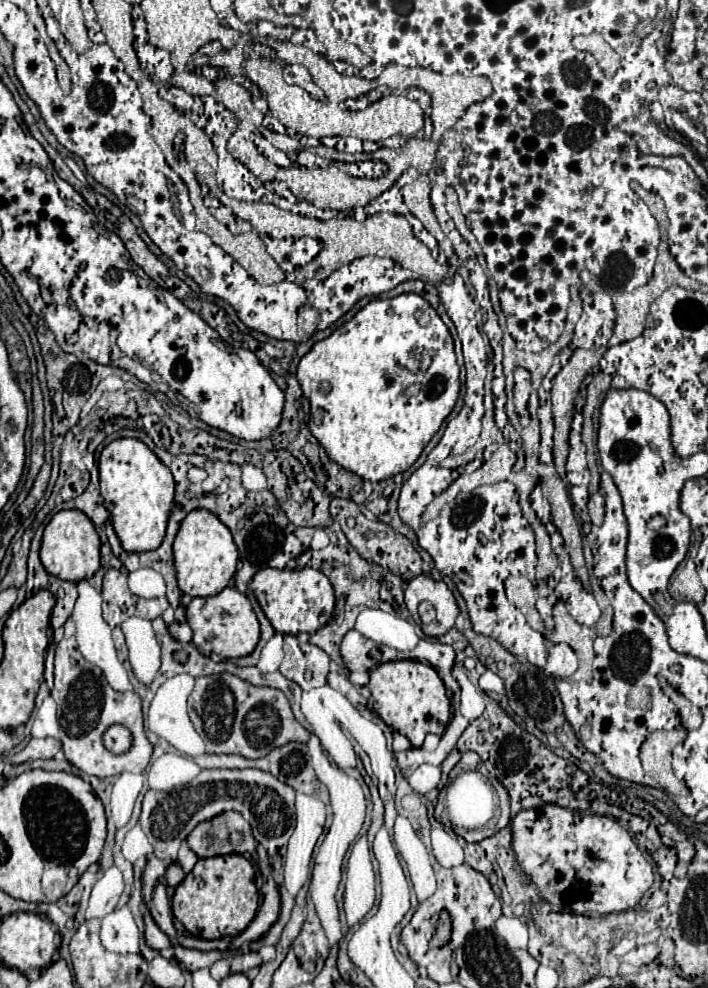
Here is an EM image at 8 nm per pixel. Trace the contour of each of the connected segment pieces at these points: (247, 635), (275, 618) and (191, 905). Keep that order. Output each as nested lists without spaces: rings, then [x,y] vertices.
[[[225,587],[213,597],[193,597],[187,605],[187,623],[193,629],[193,643],[203,653],[217,653],[221,659],[245,657],[259,641],[259,621],[249,599],[235,587]]]
[[[311,567],[305,569],[261,569],[253,575],[249,589],[253,591],[255,599],[259,601],[265,617],[271,621],[273,629],[283,635],[299,635],[309,633],[313,635],[319,627],[323,627],[331,615],[335,605],[335,593],[329,579]]]
[[[237,853],[215,855],[199,859],[191,873],[175,887],[173,915],[185,925],[185,929],[201,939],[221,939],[225,935],[235,937],[253,921],[259,907],[259,891],[255,887],[253,865]]]

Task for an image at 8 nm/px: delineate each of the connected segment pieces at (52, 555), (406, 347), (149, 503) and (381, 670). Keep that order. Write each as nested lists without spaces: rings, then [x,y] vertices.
[[[63,509],[59,513],[55,513],[51,517],[51,521],[47,523],[45,531],[43,531],[43,539],[41,539],[41,563],[43,567],[63,579],[63,581],[81,581],[81,579],[89,579],[97,569],[99,569],[99,535],[91,523],[91,519],[79,511],[79,509]]]
[[[403,293],[403,295],[393,297],[393,299],[375,299],[375,301],[369,301],[363,309],[359,309],[355,313],[355,317],[351,321],[339,325],[327,339],[317,341],[311,347],[311,351],[301,357],[301,361],[297,365],[297,379],[301,383],[303,395],[311,403],[309,427],[311,427],[313,435],[317,437],[317,441],[325,447],[329,459],[335,461],[335,463],[339,463],[343,469],[347,469],[347,471],[351,471],[351,473],[367,479],[367,481],[383,481],[383,479],[389,479],[389,477],[399,475],[405,469],[409,469],[417,461],[417,457],[421,455],[423,447],[437,433],[437,429],[441,427],[441,423],[445,421],[445,417],[455,407],[461,387],[460,367],[457,359],[455,359],[451,333],[449,333],[447,325],[441,321],[441,317],[437,315],[437,311],[421,295],[417,295],[417,293],[407,293],[407,295]]]
[[[115,439],[99,457],[99,491],[125,551],[151,551],[161,545],[173,507],[175,481],[159,457],[139,439]]]
[[[389,661],[381,663],[371,671],[369,691],[373,699],[373,709],[379,717],[393,729],[405,735],[413,747],[421,747],[427,733],[443,735],[449,717],[451,703],[445,695],[445,687],[437,671],[421,661]]]

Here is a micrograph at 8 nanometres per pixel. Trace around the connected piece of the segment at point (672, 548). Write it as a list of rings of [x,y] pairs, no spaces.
[[[609,389],[601,403],[599,417],[599,433],[597,433],[597,449],[601,467],[613,477],[621,497],[623,509],[629,525],[629,541],[627,555],[629,559],[673,559],[675,567],[685,559],[689,549],[689,519],[679,509],[679,491],[683,487],[683,479],[687,479],[687,469],[683,469],[681,461],[673,455],[671,447],[671,425],[669,411],[665,405],[655,399],[647,391],[639,389]]]

